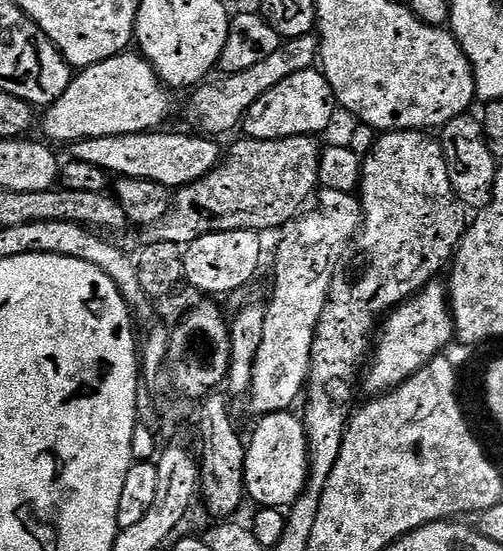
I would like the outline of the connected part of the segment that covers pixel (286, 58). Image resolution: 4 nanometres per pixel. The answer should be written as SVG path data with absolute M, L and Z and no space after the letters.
M317 34L285 40L276 53L270 54L264 61L259 61L253 69L244 69L244 73L222 75L215 83L206 81L193 92L194 95L186 103L186 123L191 132L203 137L219 137L226 135L233 127L237 128L246 117L246 111L268 89L276 89L280 81L288 81L296 73L311 70L320 59L320 40Z

